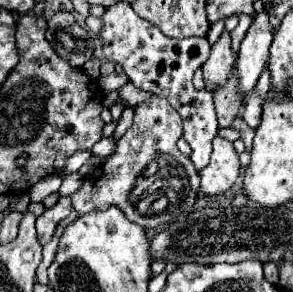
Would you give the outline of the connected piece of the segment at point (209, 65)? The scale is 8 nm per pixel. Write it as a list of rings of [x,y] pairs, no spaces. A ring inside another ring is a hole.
[[[224,29],[220,39],[210,47],[210,57],[202,65],[202,73],[206,79],[206,89],[214,91],[218,85],[226,83],[232,73],[236,55],[230,49],[230,33]]]

